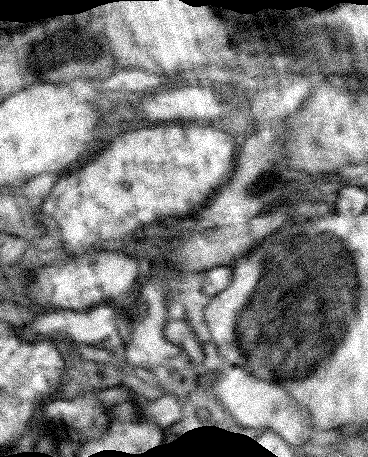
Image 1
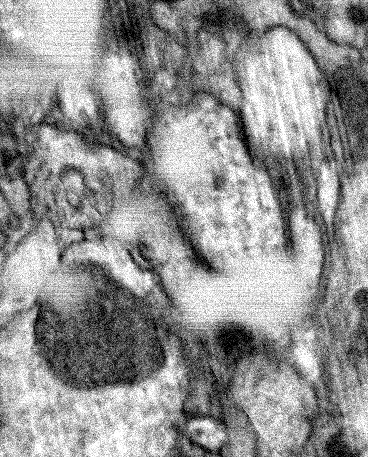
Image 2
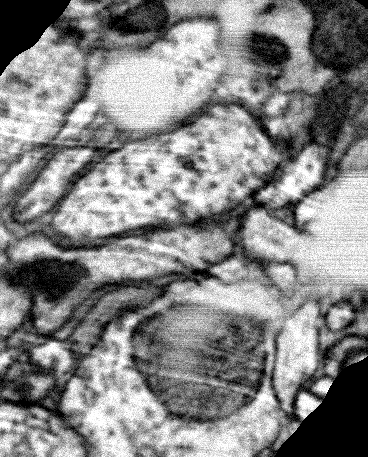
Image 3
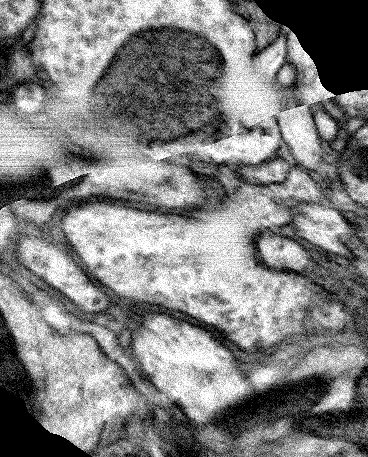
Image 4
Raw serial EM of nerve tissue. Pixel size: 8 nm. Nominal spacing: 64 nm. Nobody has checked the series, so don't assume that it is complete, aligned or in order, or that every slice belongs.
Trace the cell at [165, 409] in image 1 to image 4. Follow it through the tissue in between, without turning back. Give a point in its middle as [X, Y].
[326, 127]

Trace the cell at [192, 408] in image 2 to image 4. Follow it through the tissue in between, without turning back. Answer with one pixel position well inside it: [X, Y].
[89, 137]

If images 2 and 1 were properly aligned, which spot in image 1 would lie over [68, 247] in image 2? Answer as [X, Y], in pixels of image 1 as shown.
[222, 357]

